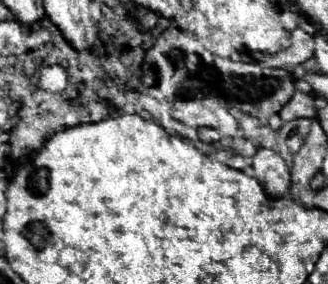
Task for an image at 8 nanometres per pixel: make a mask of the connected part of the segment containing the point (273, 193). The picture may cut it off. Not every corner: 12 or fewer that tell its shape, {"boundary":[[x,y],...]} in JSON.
{"boundary":[[271,149],[251,157],[251,169],[269,199],[289,189],[289,171]]}

